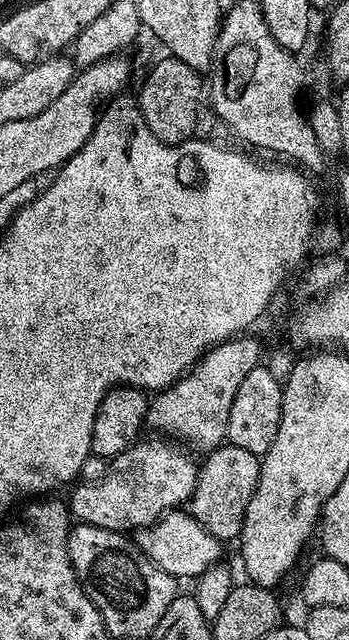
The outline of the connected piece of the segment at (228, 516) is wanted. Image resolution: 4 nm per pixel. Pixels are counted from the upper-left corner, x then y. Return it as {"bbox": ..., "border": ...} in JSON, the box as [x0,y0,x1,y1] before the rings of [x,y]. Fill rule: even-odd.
{"bbox":[188,442,260,541],"border":[[[223,442],[213,452],[205,453],[204,459],[206,461],[201,461],[198,481],[188,501],[188,511],[217,540],[237,541],[242,534],[248,502],[252,502],[260,478],[259,457],[248,454],[248,450],[240,450],[240,446]]]}

